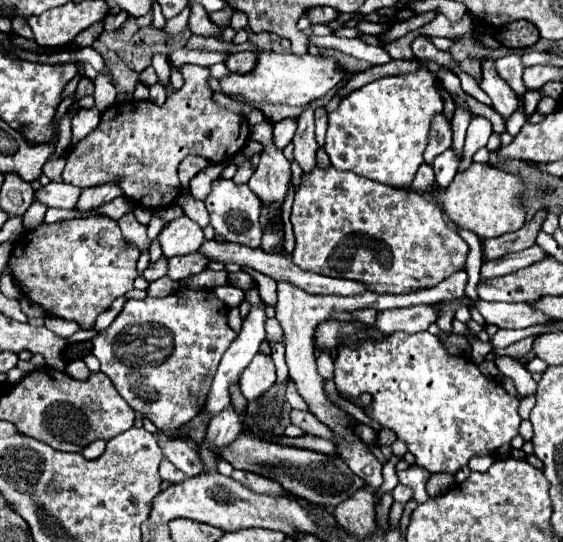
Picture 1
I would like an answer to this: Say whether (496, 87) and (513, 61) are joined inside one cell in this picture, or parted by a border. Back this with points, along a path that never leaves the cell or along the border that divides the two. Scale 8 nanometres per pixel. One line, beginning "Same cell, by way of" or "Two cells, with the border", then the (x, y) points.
Two cells, with the border (494, 60), (494, 66), (499, 77), (504, 79), (509, 84), (509, 87), (521, 97)

